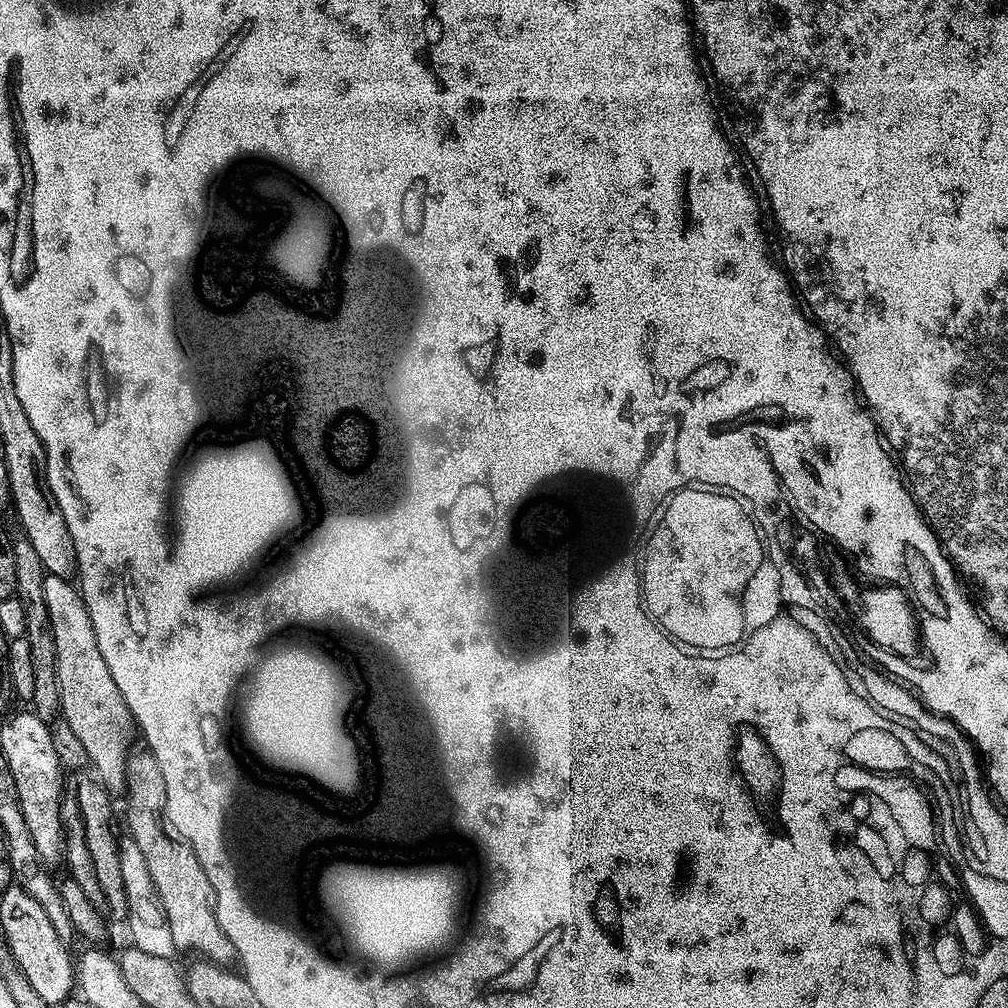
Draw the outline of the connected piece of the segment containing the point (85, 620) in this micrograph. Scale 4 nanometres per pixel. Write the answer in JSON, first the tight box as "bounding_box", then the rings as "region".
{"bounding_box":[42,574,134,790],"region":[[[48,574],[42,582],[42,595],[46,598],[46,614],[50,614],[54,634],[59,715],[74,730],[75,737],[82,740],[88,763],[96,767],[94,772],[100,783],[109,790],[123,789],[124,763],[130,752],[132,732],[134,736],[132,711],[126,706],[118,686],[114,686],[110,666],[106,666],[106,658],[102,658],[98,650],[94,626],[79,587],[71,579]]]}

